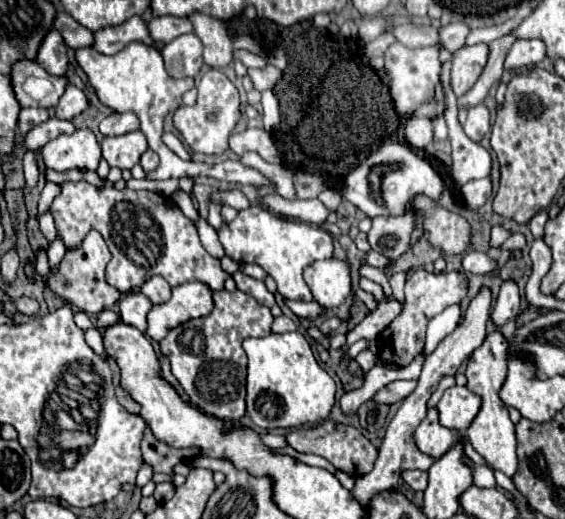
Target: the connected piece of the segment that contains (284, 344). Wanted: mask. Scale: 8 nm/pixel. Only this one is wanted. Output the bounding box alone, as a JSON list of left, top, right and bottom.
[243,331,335,429]

